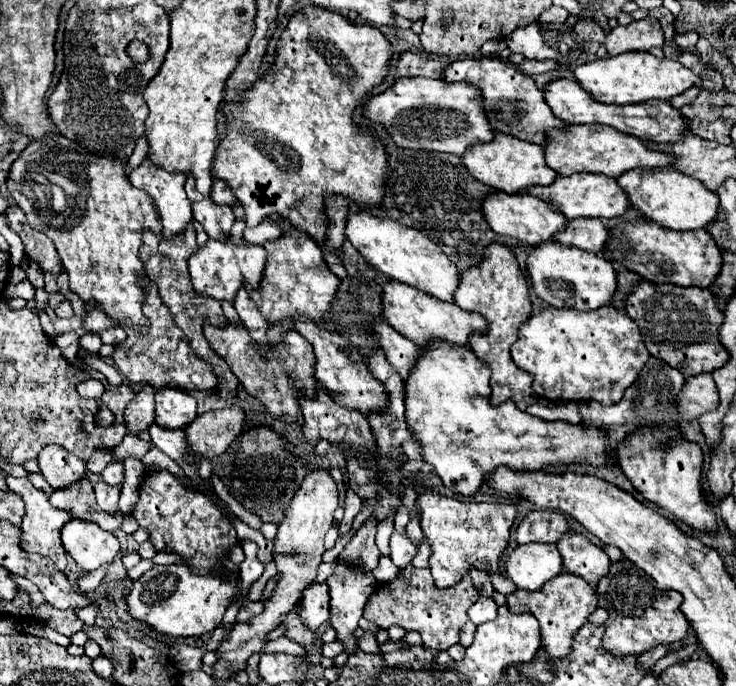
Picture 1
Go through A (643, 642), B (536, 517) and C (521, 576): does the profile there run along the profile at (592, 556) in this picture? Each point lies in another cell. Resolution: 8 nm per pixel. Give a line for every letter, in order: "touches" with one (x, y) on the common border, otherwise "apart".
A: touches (605, 575)
B: touches (563, 535)
C: touches (560, 555)

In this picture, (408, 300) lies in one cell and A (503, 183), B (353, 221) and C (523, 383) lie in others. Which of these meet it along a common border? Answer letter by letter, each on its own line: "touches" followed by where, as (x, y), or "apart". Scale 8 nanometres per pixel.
A: apart
B: touches (421, 290)
C: touches (479, 314)

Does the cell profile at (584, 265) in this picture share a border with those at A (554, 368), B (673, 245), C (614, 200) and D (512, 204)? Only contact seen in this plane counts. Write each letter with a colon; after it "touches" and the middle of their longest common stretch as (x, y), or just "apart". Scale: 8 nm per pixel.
A: touches (581, 310)
B: touches (609, 259)
C: apart
D: touches (543, 243)

